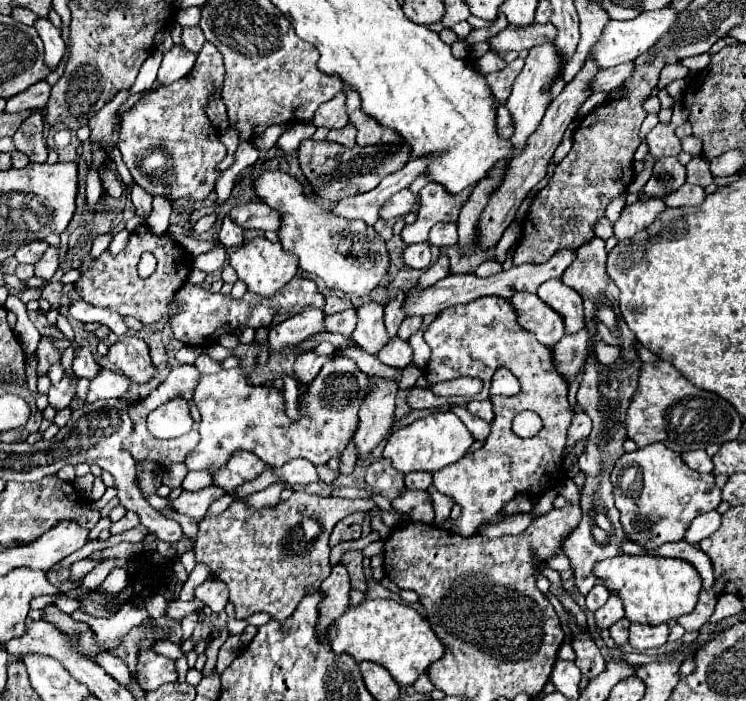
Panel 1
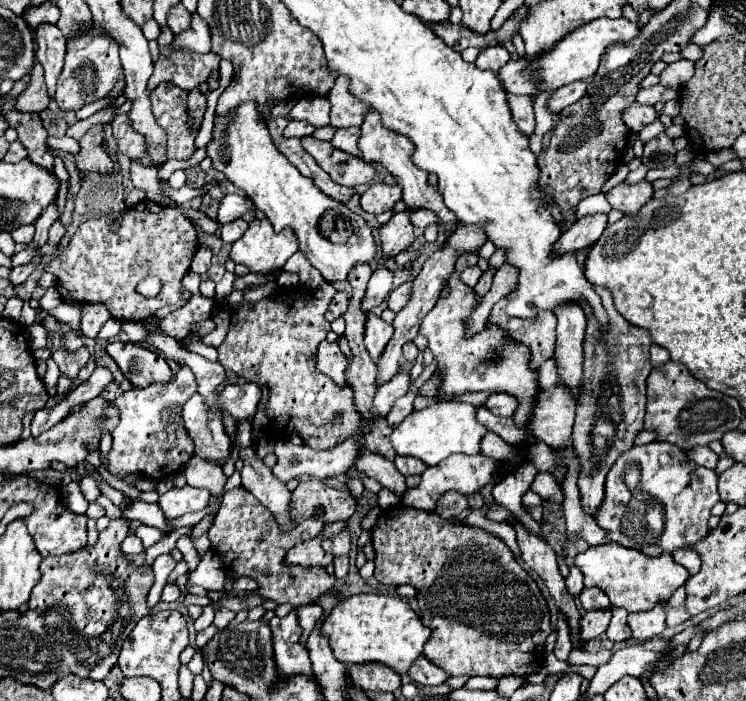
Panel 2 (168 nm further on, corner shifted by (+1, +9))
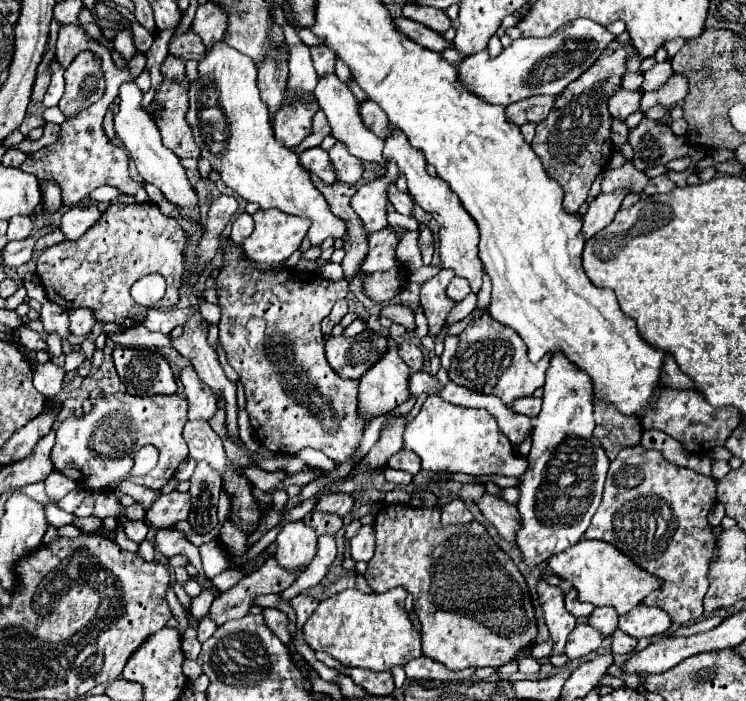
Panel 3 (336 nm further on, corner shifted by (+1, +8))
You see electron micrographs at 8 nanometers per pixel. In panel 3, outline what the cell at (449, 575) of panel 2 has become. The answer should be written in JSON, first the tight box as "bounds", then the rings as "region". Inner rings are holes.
{"bounds":[364,505,538,669],"region":[[[382,505],[380,511],[376,513],[374,519],[374,531],[376,531],[376,551],[374,557],[368,561],[368,571],[364,573],[366,583],[370,585],[370,589],[374,593],[386,593],[386,589],[392,587],[404,587],[412,597],[414,597],[414,611],[420,619],[422,625],[422,653],[434,661],[440,661],[442,665],[446,665],[448,669],[466,669],[470,665],[474,667],[500,667],[508,661],[514,659],[514,655],[520,649],[532,647],[534,639],[538,635],[536,629],[536,619],[534,619],[534,607],[530,601],[530,593],[528,593],[528,585],[522,577],[522,573],[518,571],[518,567],[512,563],[512,559],[494,543],[494,539],[488,535],[486,527],[478,521],[470,521],[470,523],[454,523],[454,525],[442,525],[440,523],[440,507],[412,507],[412,505]]]}

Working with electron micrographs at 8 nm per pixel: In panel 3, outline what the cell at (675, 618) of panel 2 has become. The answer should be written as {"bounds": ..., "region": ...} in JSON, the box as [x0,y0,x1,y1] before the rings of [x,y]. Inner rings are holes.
{"bounds":[586,445,716,623],"region":[[[642,445],[628,447],[610,463],[602,503],[586,529],[586,539],[602,539],[618,547],[638,567],[662,579],[660,589],[650,593],[642,603],[664,609],[674,623],[690,623],[702,615],[702,599],[708,591],[708,563],[714,551],[714,535],[708,523],[708,513],[716,503],[716,483],[686,467],[678,467],[662,457],[660,451],[644,449]]]}

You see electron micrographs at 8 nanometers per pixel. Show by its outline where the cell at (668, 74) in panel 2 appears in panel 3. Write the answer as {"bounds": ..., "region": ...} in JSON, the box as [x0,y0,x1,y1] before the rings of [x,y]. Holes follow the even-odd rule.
{"bounds":[642,61,672,91],"region":[[[668,61],[664,63],[656,63],[652,69],[648,69],[644,73],[644,83],[642,83],[642,89],[644,91],[656,91],[660,89],[660,85],[664,85],[672,75],[672,67]]]}

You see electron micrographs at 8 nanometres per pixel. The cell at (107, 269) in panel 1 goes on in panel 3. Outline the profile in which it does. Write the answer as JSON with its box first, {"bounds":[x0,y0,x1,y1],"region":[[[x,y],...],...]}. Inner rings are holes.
{"bounds":[36,203,186,327],"region":[[[114,203],[110,205],[102,219],[84,233],[84,237],[76,241],[64,241],[58,243],[50,249],[44,249],[38,257],[38,269],[36,273],[40,275],[42,287],[46,291],[46,297],[54,303],[58,303],[64,311],[68,309],[78,309],[86,307],[94,311],[94,317],[98,321],[108,321],[108,323],[120,323],[124,327],[136,327],[144,323],[148,307],[138,305],[134,299],[130,299],[130,287],[144,275],[150,273],[160,273],[166,279],[166,293],[160,301],[156,301],[156,309],[170,309],[178,303],[178,289],[182,285],[182,275],[184,275],[184,245],[186,245],[186,235],[176,223],[176,219],[164,215],[158,205],[154,203],[134,203],[134,205],[122,205]]]}

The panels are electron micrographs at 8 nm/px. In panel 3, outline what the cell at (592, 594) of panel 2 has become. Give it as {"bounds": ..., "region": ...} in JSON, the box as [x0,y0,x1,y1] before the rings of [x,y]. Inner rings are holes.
{"bounds":[588,607,618,637],"region":[[[596,607],[594,613],[588,617],[588,625],[598,629],[602,637],[612,637],[618,627],[618,613],[610,607]]]}

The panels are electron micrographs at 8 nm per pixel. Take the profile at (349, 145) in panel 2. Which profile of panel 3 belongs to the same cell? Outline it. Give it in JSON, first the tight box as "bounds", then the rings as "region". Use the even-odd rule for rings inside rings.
{"bounds":[330,143,362,183],"region":[[[336,143],[330,149],[330,161],[336,171],[336,183],[356,183],[362,175],[362,163],[346,151],[344,143]]]}

